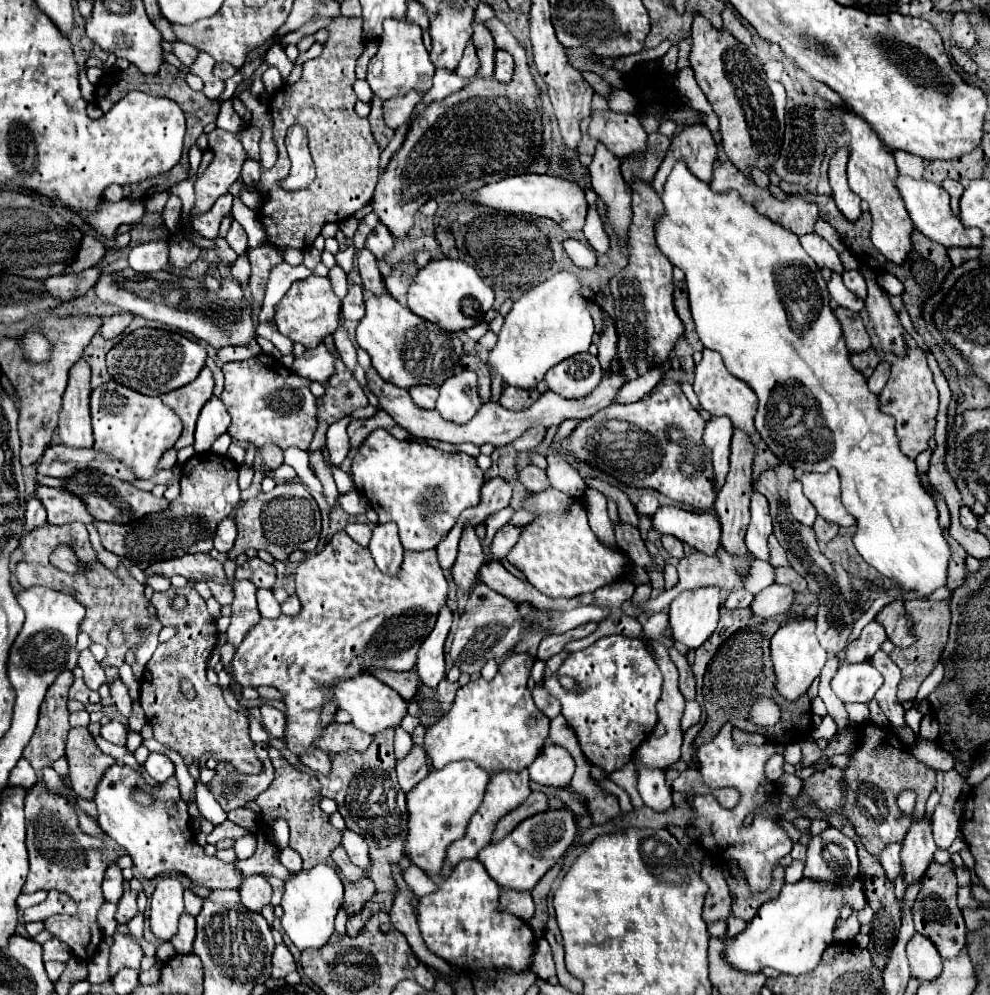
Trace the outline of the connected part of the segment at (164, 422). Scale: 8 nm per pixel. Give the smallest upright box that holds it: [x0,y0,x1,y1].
[91,379,183,479]

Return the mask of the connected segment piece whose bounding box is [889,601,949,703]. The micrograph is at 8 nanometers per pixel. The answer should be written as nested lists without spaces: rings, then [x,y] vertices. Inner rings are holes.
[[[905,601],[905,611],[911,619],[911,631],[913,631],[917,641],[905,649],[895,647],[889,655],[893,659],[893,663],[901,669],[901,681],[899,681],[899,689],[897,689],[897,701],[899,703],[915,701],[921,683],[925,681],[925,677],[935,669],[935,665],[941,659],[941,653],[943,653],[945,643],[947,643],[947,631],[949,631],[949,605],[947,603],[941,603],[941,601]]]

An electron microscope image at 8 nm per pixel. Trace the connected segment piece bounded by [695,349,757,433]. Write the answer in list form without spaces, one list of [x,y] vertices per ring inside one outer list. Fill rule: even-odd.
[[[703,349],[703,359],[695,367],[695,393],[701,401],[701,407],[711,415],[727,415],[735,427],[743,429],[745,433],[755,433],[753,417],[757,409],[757,395],[751,391],[747,383],[733,377],[727,371],[721,355],[710,349]]]

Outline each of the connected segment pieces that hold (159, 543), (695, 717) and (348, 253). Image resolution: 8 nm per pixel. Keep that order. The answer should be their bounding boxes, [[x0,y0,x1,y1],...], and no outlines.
[[95,451,241,569],[681,701,701,731],[335,245,356,273]]

